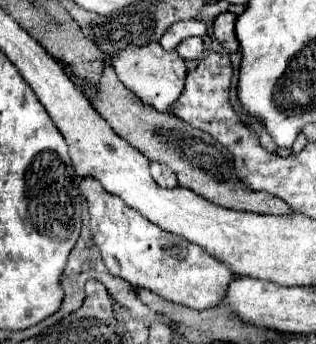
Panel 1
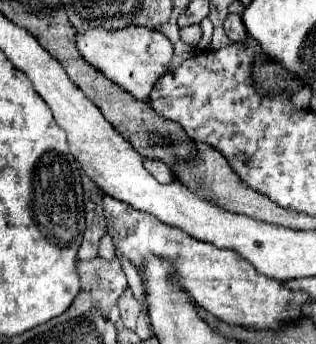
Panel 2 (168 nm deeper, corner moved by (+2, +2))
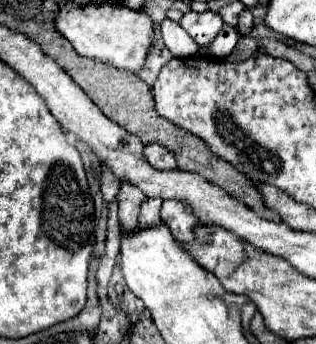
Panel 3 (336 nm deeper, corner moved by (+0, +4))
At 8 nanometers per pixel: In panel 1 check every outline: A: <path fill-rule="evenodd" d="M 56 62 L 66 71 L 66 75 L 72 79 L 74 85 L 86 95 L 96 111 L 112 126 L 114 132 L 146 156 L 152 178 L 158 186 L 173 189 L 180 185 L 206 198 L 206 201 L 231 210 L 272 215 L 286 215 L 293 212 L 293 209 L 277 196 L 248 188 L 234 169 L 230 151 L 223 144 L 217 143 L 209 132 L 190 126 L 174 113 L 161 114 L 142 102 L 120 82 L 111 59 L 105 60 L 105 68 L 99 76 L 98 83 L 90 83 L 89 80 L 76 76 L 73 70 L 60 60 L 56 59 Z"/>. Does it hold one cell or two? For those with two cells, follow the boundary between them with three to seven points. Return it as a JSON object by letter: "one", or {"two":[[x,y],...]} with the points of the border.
{"A":{"two":[[149,163],[151,161],[163,163],[173,173],[179,184]]}}

